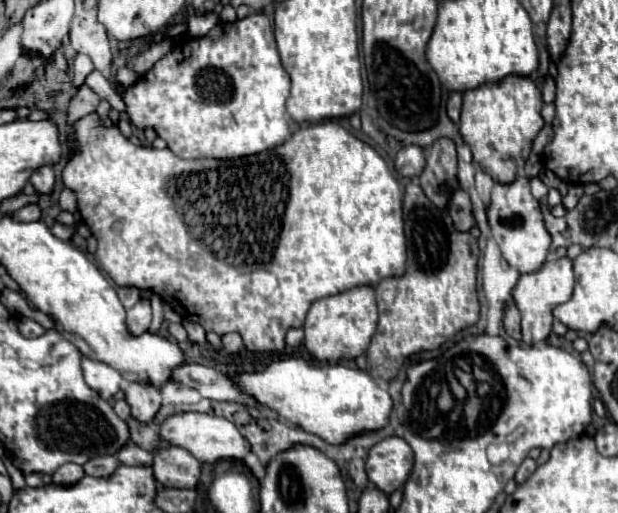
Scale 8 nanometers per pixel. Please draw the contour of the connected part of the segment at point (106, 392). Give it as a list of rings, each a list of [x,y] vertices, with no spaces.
[[[83,357],[81,365],[83,365],[83,375],[85,375],[87,385],[93,391],[97,391],[105,401],[109,401],[119,391],[121,375],[113,367],[101,361],[91,361],[87,357]]]

